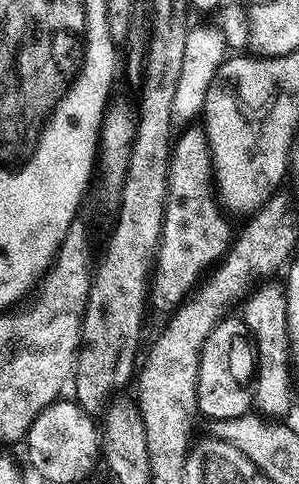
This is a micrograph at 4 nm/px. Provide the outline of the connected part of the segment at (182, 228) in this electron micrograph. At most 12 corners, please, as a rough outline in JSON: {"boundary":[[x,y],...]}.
{"boundary":[[206,133],[170,158],[158,300],[186,300],[232,243]]}

